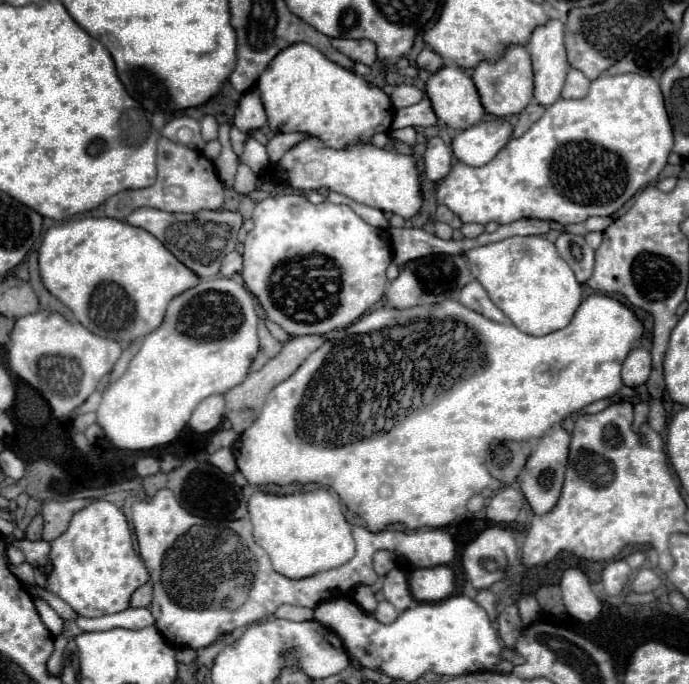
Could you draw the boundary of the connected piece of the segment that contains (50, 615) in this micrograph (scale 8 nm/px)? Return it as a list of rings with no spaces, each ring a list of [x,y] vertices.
[[[41,598],[35,600],[35,608],[37,608],[37,612],[39,612],[43,624],[49,628],[49,632],[51,632],[53,636],[59,636],[59,634],[63,632],[63,618],[61,618],[45,600],[41,600]]]

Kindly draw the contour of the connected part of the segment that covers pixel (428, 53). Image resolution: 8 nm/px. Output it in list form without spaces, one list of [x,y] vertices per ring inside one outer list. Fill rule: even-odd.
[[[423,48],[417,56],[417,66],[427,72],[437,72],[443,66],[443,58],[437,56],[437,52],[433,52],[431,48]]]

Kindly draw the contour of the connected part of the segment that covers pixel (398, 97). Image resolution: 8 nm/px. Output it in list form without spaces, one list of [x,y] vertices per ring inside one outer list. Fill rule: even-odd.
[[[397,86],[391,90],[389,94],[391,98],[391,104],[393,108],[403,108],[403,106],[411,106],[411,104],[417,104],[421,98],[423,98],[423,92],[417,90],[415,86]]]

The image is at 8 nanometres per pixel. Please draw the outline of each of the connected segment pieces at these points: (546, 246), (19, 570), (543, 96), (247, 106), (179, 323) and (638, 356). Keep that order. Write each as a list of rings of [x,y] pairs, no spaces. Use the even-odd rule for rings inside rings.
[[[511,236],[501,242],[493,242],[481,248],[473,248],[467,252],[467,264],[477,282],[489,292],[489,298],[497,308],[505,312],[505,316],[525,334],[545,336],[549,332],[565,328],[573,318],[575,310],[581,304],[581,286],[573,276],[573,270],[555,250],[555,244],[545,236]]]
[[[23,562],[21,566],[9,566],[9,570],[11,570],[23,584],[29,584],[29,586],[35,584],[35,580],[33,580],[33,566],[31,566],[31,564]]]
[[[553,18],[537,26],[527,44],[535,72],[535,100],[543,106],[553,104],[561,96],[569,62],[563,46],[563,22]]]
[[[253,88],[241,98],[233,122],[241,132],[249,132],[253,128],[263,128],[265,126],[267,116],[265,116],[265,108],[261,104],[259,90]]]
[[[209,278],[175,296],[163,324],[143,338],[143,346],[129,362],[121,378],[111,382],[97,408],[97,424],[113,446],[121,450],[151,450],[169,444],[189,422],[193,408],[211,394],[225,394],[245,380],[249,366],[259,350],[259,318],[255,314],[255,296],[231,278]]]
[[[633,348],[629,352],[629,356],[623,362],[623,370],[621,370],[621,378],[625,386],[641,386],[647,382],[651,372],[651,354],[645,348]]]

